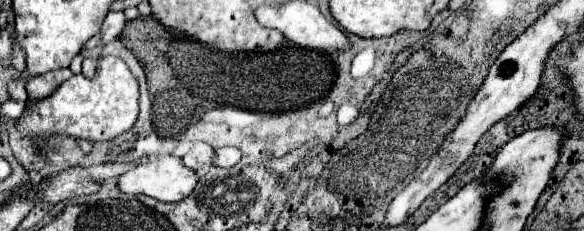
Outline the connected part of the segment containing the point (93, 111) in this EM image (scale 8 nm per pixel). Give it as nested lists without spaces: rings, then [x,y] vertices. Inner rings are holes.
[[[100,57],[96,75],[92,79],[84,75],[72,75],[64,81],[48,99],[38,103],[28,103],[28,109],[18,119],[18,129],[22,135],[28,137],[48,137],[50,133],[68,135],[74,139],[90,139],[90,141],[108,141],[118,137],[120,133],[128,131],[138,117],[138,83],[130,73],[128,65],[118,57]]]

